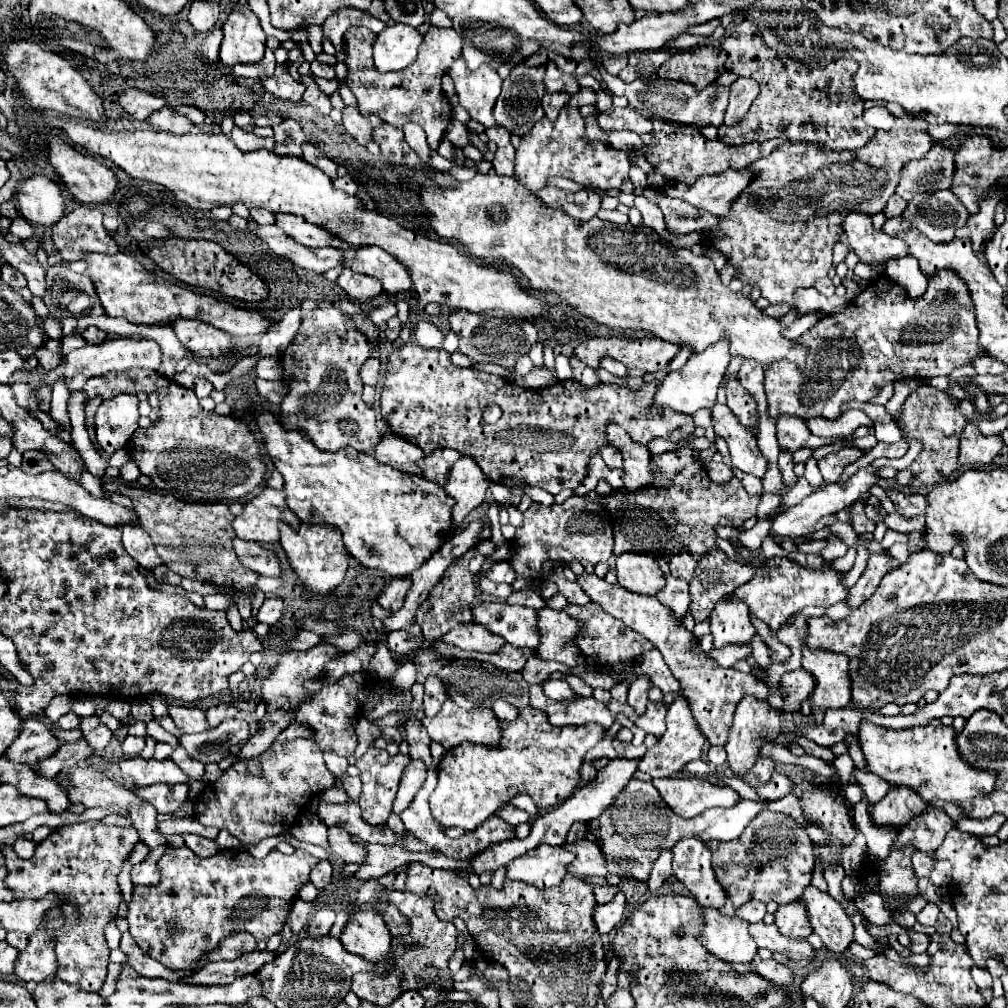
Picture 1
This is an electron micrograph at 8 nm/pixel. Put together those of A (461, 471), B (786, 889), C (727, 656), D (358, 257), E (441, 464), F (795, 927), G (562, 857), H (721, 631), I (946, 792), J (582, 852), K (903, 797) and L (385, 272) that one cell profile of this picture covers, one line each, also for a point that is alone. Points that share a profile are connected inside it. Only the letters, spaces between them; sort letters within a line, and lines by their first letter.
A
B
C
D L
E
F
G
H
I
J
K

